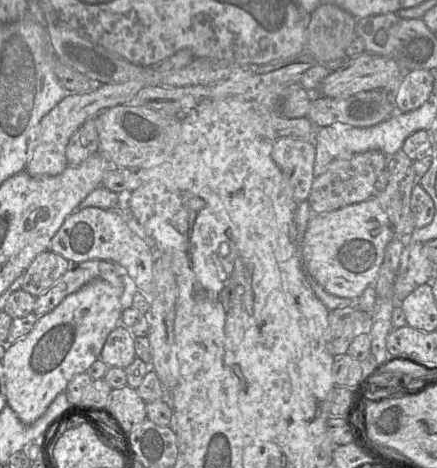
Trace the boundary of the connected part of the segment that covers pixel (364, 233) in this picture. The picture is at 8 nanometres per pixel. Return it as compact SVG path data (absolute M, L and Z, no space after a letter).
M377 196L330 212L313 214L301 241L300 255L303 268L329 293L340 298L357 300L363 291L376 280L388 243L395 231L380 206Z

